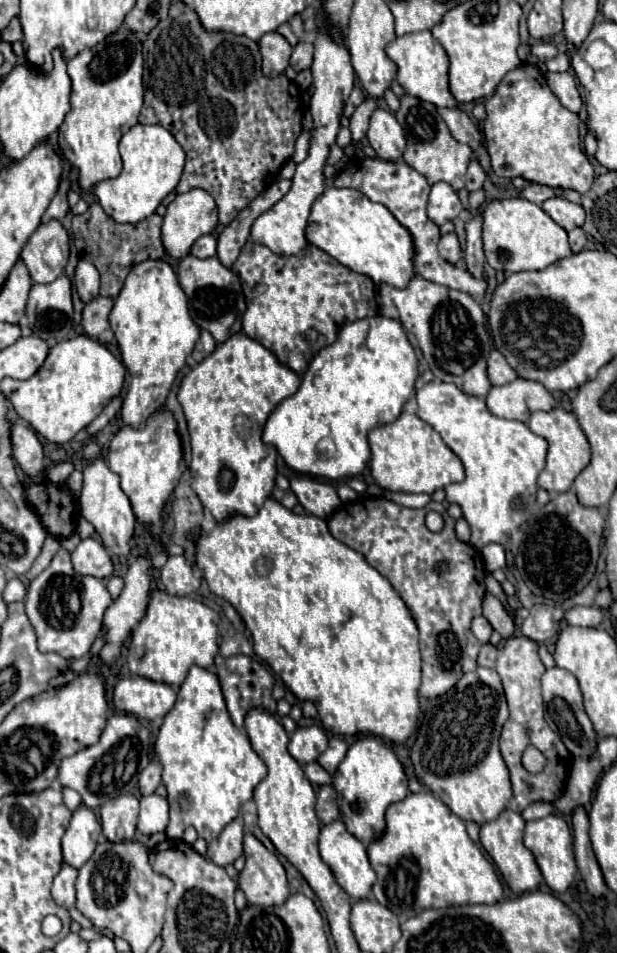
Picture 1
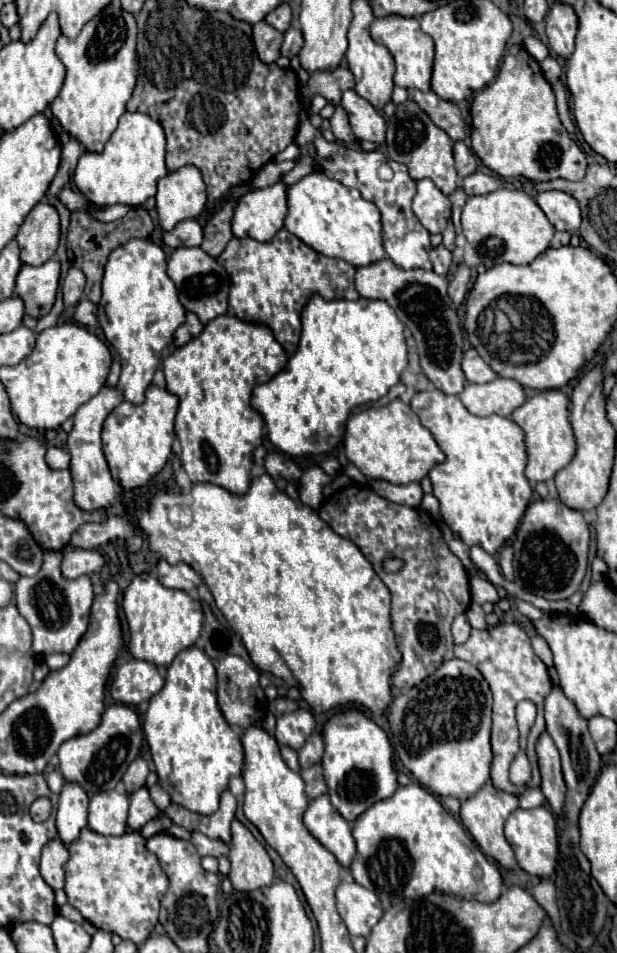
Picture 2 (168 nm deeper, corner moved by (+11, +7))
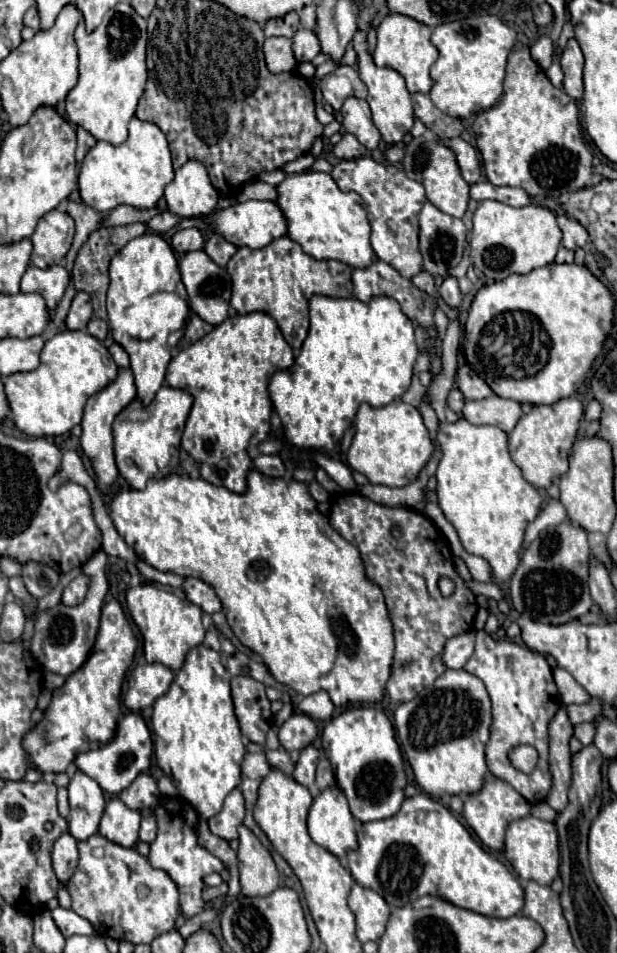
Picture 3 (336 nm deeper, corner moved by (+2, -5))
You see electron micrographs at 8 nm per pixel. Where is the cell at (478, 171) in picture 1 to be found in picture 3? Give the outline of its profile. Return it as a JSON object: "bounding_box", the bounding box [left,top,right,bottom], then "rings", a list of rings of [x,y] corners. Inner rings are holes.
{"bounding_box":[449,138,481,184],"rings":[[[451,138],[449,148],[455,152],[455,158],[457,158],[457,164],[461,168],[465,182],[475,184],[481,178],[481,164],[479,164],[475,148],[461,138]]]}

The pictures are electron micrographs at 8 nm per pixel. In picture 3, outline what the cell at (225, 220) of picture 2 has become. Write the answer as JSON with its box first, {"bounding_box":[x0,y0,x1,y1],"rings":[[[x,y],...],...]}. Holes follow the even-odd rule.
{"bounding_box":[203,234,237,266],"rings":[[[211,234],[211,238],[205,242],[205,248],[203,248],[209,258],[213,258],[213,262],[217,262],[219,266],[227,266],[229,258],[237,252],[237,248],[229,242],[225,242],[219,234]]]}

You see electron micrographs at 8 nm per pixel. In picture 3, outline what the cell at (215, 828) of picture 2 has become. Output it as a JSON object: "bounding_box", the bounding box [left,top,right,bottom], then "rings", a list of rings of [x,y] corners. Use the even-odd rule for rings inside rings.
{"bounding_box":[209,788,245,840],"rings":[[[235,788],[227,796],[221,812],[217,816],[209,818],[209,828],[215,836],[233,840],[233,838],[237,838],[237,826],[243,824],[243,818],[245,818],[245,800],[243,800],[241,790]]]}

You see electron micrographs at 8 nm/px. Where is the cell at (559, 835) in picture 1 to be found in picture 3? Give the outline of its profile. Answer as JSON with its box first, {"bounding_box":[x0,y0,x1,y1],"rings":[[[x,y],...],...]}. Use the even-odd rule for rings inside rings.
{"bounding_box":[505,816,559,884],"rings":[[[525,816],[513,820],[505,832],[505,858],[511,862],[513,870],[521,880],[535,880],[537,884],[551,884],[559,868],[559,838],[553,822],[539,820],[535,816]]]}

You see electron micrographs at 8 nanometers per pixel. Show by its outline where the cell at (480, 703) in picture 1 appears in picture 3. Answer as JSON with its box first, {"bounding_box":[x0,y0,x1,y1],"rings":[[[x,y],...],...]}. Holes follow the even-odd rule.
{"bounding_box":[395,670,491,796],"rings":[[[445,670],[433,686],[421,690],[413,700],[403,702],[395,712],[395,726],[401,740],[401,748],[407,754],[407,760],[415,772],[417,784],[431,796],[443,794],[457,794],[467,796],[483,786],[483,778],[489,772],[485,764],[485,744],[489,740],[489,726],[491,726],[491,700],[485,690],[485,684],[465,672],[465,670]]]}

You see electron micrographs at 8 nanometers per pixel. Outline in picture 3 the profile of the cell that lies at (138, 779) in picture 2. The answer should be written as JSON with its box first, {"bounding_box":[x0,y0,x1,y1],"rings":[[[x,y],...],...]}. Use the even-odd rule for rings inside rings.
{"bounding_box":[119,772,161,812],"rings":[[[145,772],[139,774],[133,780],[133,784],[119,794],[119,798],[125,802],[125,806],[129,806],[131,810],[139,810],[139,812],[145,812],[145,810],[153,808],[153,802],[157,802],[159,796],[161,794],[157,790],[155,780]]]}

